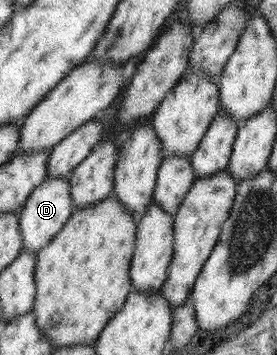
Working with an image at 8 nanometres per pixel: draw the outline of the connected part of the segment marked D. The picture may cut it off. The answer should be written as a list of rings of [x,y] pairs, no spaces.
[[[47,177],[26,199],[20,208],[20,234],[23,250],[40,250],[44,248],[58,231],[62,230],[74,211],[70,195],[70,180],[66,177]]]

